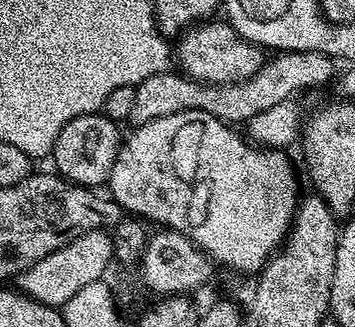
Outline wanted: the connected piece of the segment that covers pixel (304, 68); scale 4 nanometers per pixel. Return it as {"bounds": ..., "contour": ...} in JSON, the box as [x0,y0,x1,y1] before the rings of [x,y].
{"bounds":[129,51,336,127],"contour":[[[293,51],[292,53],[276,52],[264,60],[263,65],[249,79],[231,81],[227,85],[208,85],[202,81],[195,81],[179,71],[168,71],[149,75],[141,84],[135,86],[135,98],[133,99],[133,109],[129,118],[132,126],[138,127],[149,123],[153,119],[165,119],[165,115],[177,115],[181,111],[193,111],[200,109],[217,119],[228,123],[243,121],[250,123],[253,115],[261,115],[261,111],[269,111],[269,107],[277,107],[277,103],[292,100],[302,89],[311,89],[317,85],[325,84],[331,76],[334,78],[336,62],[330,57],[321,55],[317,51]]]}

